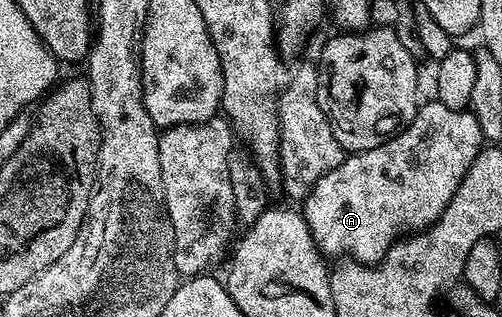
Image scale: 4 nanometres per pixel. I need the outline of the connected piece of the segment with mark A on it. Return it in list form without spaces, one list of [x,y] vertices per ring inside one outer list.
[[[430,101],[430,103],[422,102],[418,106],[411,125],[404,127],[398,135],[391,137],[383,145],[375,145],[375,149],[346,154],[345,159],[338,167],[331,169],[331,173],[319,177],[319,181],[315,181],[311,193],[303,201],[303,214],[311,231],[311,237],[317,243],[317,248],[326,257],[341,255],[337,257],[348,257],[354,263],[368,263],[370,265],[379,262],[393,248],[393,244],[406,233],[424,230],[430,224],[437,222],[437,219],[443,213],[443,209],[447,209],[447,205],[451,205],[451,197],[455,197],[455,189],[459,189],[459,185],[463,181],[467,169],[471,169],[475,157],[482,150],[483,140],[481,130],[479,129],[479,121],[475,121],[472,111],[468,109],[464,111],[447,109],[447,105],[436,101]]]

